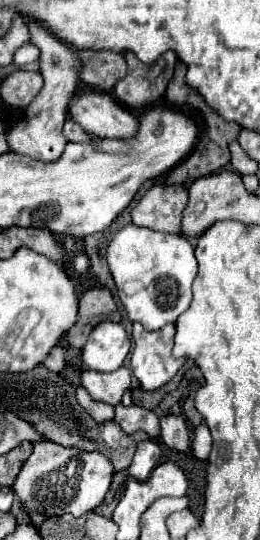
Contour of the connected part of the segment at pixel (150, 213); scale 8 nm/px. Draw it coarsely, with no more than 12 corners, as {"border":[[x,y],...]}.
{"border":[[153,185],[133,207],[139,227],[179,233],[183,185]]}

